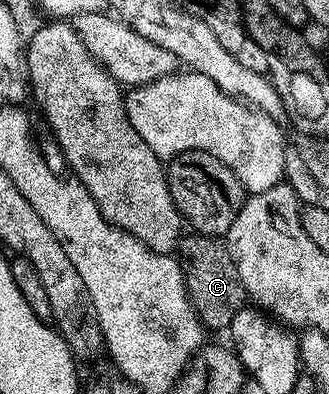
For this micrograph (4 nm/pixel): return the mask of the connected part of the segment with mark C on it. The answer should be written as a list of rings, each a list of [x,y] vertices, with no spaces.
[[[191,233],[183,237],[176,254],[182,263],[182,275],[186,277],[190,301],[194,303],[203,327],[207,331],[225,331],[232,324],[233,317],[248,306],[248,295],[240,280],[240,272],[236,272],[230,247],[221,237]]]

